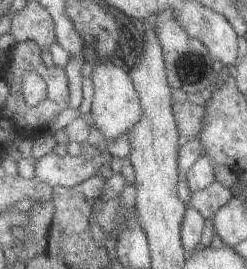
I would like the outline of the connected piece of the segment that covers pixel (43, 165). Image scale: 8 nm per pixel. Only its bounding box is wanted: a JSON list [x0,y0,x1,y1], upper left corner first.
[36,151,113,189]

